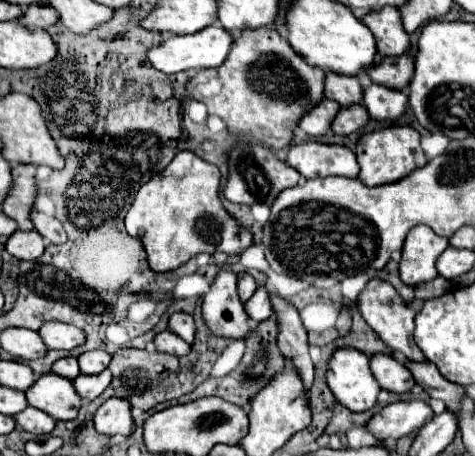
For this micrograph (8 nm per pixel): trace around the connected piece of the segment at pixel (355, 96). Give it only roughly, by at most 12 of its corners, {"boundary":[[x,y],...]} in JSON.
{"boundary":[[276,29],[236,33],[186,89],[230,135],[272,149],[358,77],[310,67]]}

